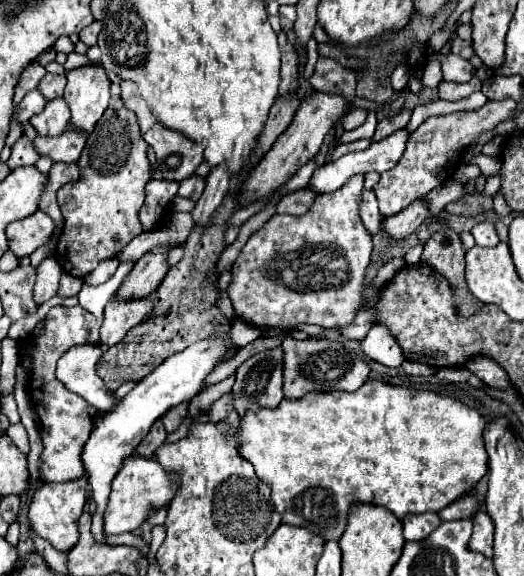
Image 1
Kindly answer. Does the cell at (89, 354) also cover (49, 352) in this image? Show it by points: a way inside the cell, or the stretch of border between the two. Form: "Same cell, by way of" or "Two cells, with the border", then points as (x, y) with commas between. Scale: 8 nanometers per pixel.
Two cells, with the border (89, 344), (69, 349), (69, 352), (65, 353), (56, 364), (57, 379), (60, 379), (69, 391), (77, 393)

